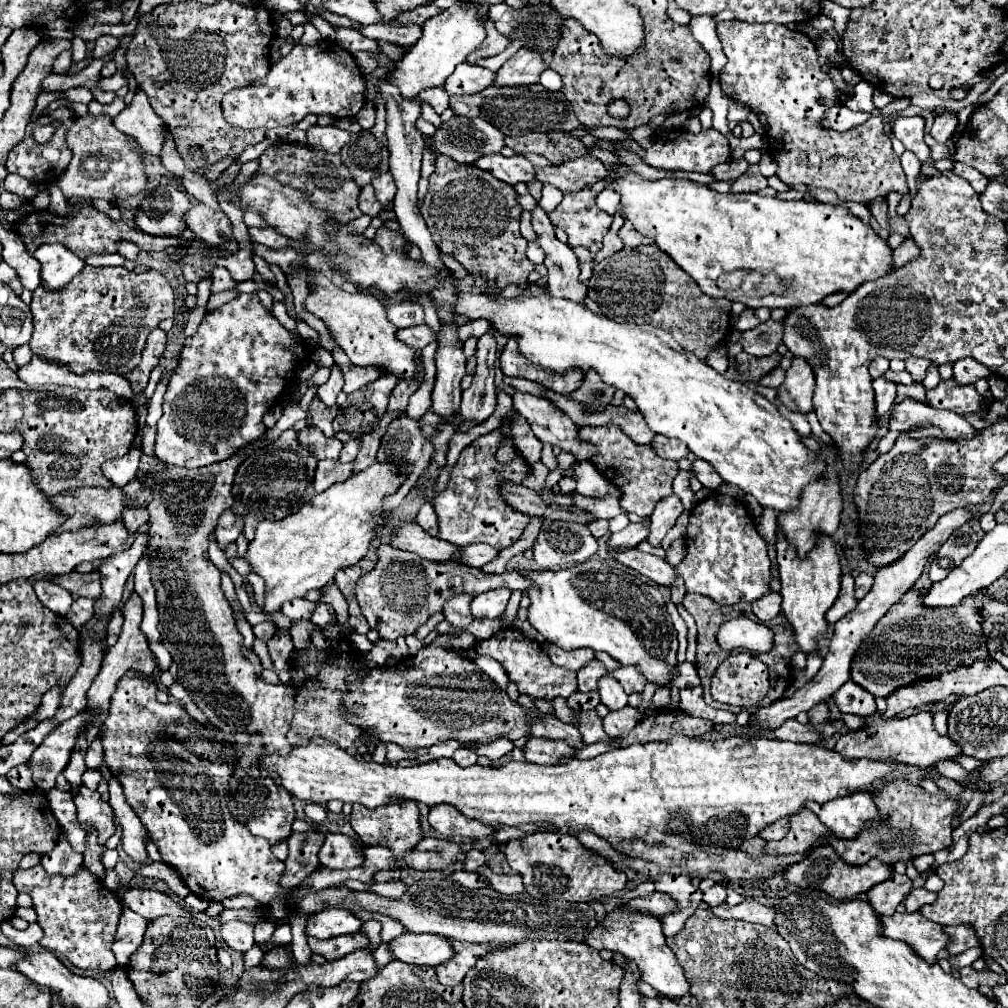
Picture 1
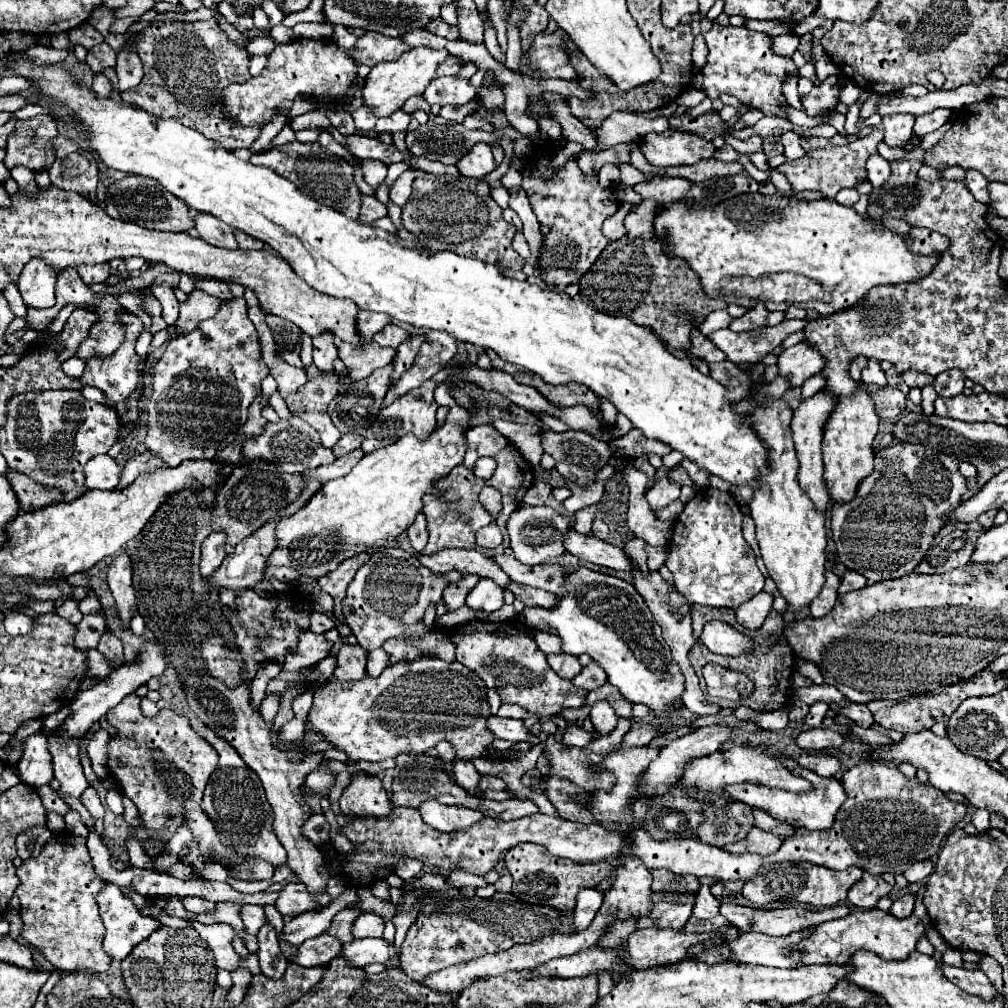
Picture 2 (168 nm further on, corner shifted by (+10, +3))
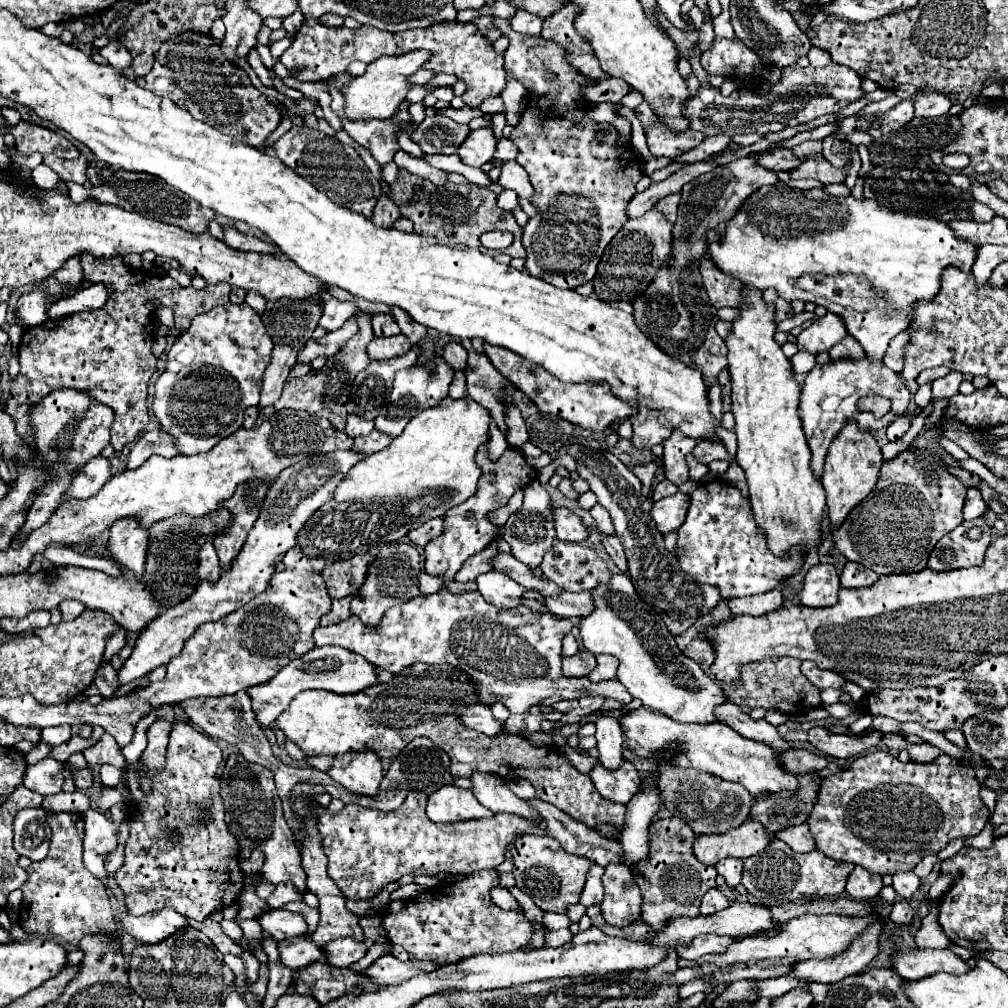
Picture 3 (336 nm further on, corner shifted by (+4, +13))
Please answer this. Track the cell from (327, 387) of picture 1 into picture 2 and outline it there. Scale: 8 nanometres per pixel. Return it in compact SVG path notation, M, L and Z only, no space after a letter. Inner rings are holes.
M324 334L322 338L314 338L314 364L320 372L330 374L334 370L334 362L338 358L338 348L334 346L334 338Z

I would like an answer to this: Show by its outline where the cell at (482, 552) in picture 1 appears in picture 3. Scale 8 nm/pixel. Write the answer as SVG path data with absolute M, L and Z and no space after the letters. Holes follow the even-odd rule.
M556 542L540 564L540 570L568 592L592 590L608 584L612 578L612 572L596 550L574 542Z

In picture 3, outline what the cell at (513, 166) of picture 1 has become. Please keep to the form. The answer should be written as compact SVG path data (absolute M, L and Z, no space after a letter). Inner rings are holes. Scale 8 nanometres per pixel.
M478 128L472 130L468 134L468 138L464 140L464 144L458 148L458 156L464 164L480 168L482 164L486 164L488 160L492 160L496 150L496 140L490 128Z

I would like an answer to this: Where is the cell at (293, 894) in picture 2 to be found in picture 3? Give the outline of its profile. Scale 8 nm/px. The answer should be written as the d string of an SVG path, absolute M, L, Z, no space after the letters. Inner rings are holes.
M278 884L276 890L266 898L266 904L270 910L276 910L292 900L302 900L302 896L296 896L296 888L292 888L292 884Z

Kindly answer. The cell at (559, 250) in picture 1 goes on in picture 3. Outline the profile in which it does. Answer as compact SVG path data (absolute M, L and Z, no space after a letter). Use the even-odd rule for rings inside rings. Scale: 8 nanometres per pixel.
M508 160L502 164L502 174L500 174L500 180L498 180L504 188L510 188L514 190L518 196L522 198L530 198L534 188L528 180L528 174L524 172L524 168L516 162L516 160Z

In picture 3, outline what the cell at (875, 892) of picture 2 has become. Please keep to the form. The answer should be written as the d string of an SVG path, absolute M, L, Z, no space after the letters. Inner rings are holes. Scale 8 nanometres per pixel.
M854 868L846 882L846 894L856 900L868 900L882 890L882 876L876 876L864 868Z

